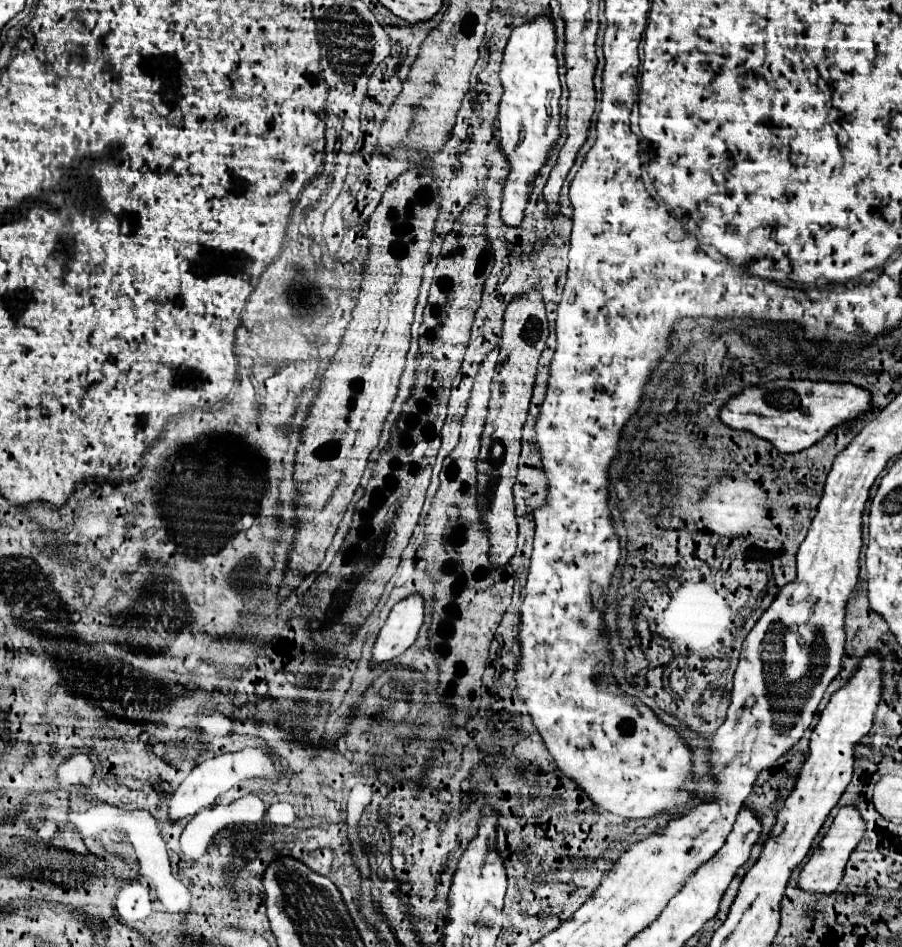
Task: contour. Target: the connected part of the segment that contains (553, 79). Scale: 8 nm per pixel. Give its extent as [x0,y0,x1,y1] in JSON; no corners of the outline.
[499,12,559,226]

